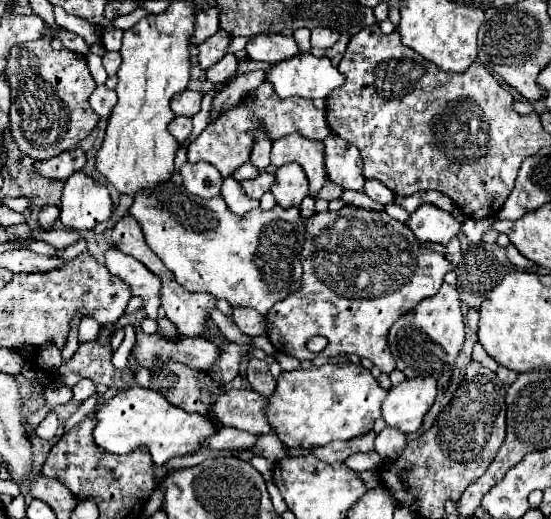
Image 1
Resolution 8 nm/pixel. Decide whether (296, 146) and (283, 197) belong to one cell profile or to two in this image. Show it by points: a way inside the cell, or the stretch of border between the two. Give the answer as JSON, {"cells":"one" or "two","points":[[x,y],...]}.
{"cells":"two","points":[[277,169],[280,166],[285,166],[286,164],[299,164],[302,167],[302,170],[304,170],[304,172],[306,173],[309,182],[309,195]]}

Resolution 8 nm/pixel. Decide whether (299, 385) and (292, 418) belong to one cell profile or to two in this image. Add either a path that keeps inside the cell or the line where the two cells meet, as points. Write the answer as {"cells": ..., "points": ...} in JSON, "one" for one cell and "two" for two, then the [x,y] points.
{"cells":"one","points":[[298,404]]}

